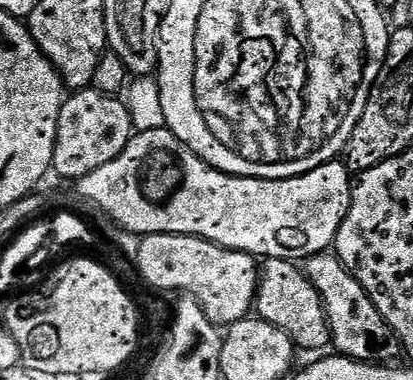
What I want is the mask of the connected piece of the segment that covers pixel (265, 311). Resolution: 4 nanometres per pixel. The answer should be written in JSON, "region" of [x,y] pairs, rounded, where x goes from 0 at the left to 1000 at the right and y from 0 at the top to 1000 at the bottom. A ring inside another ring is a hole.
{"region":[[[649,679],[632,692],[620,826],[634,845],[678,863],[700,884],[714,913],[780,921],[801,908],[799,845],[780,797],[775,768],[746,737],[738,708],[722,711],[709,687],[690,679]]]}

